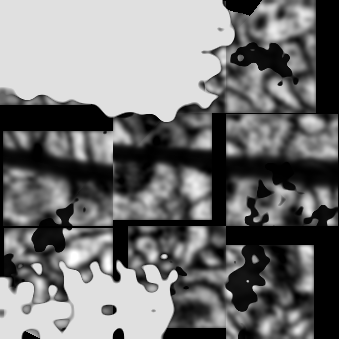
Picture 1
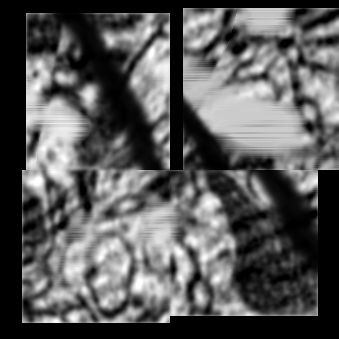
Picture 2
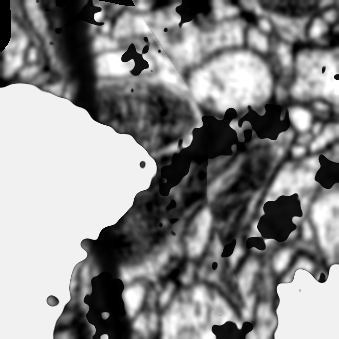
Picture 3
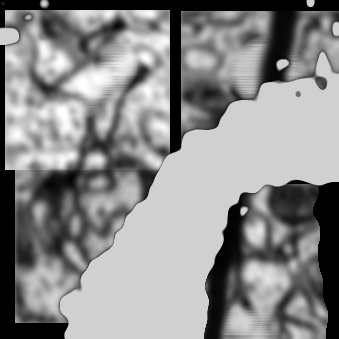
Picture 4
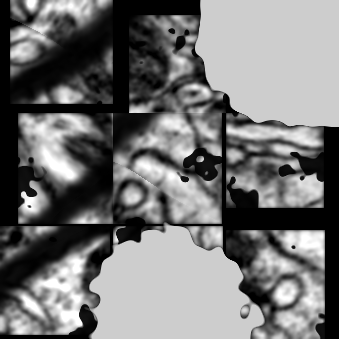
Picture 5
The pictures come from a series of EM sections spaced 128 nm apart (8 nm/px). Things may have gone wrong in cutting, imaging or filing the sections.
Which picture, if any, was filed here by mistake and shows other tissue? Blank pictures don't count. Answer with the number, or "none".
none

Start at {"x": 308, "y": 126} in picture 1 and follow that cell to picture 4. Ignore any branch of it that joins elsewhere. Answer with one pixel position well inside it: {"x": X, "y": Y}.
{"x": 254, "y": 230}

